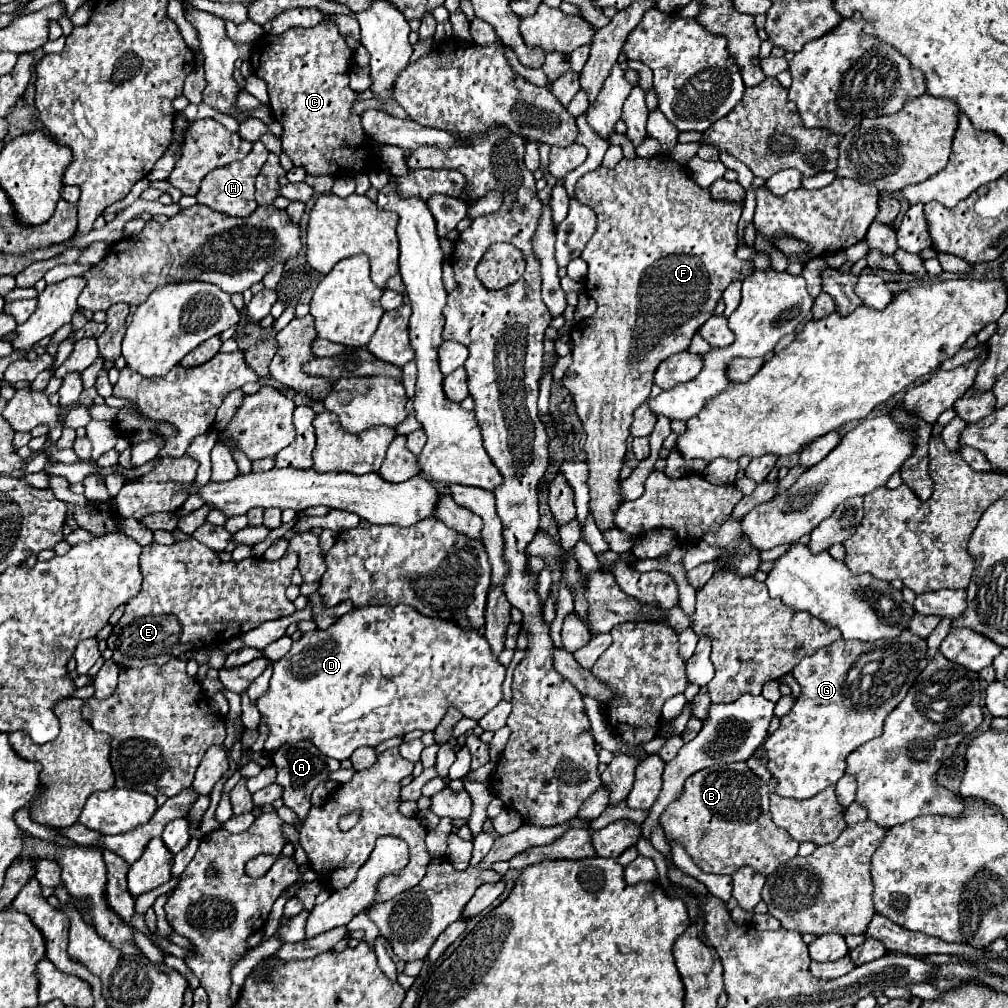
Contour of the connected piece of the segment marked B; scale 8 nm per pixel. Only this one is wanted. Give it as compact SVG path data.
M746 763L714 765L688 777L684 783L684 793L660 815L660 827L664 829L666 841L676 841L678 845L682 845L684 851L704 873L732 875L740 867L750 865L754 871L770 875L772 871L776 871L778 865L796 857L800 845L788 835L788 831L774 825L768 811L768 785L758 775L754 775Z

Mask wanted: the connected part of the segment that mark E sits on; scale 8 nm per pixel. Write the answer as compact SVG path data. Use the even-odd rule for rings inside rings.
M194 537L184 541L174 541L172 545L150 543L144 547L140 555L142 567L142 589L136 597L132 597L126 605L122 619L114 625L112 635L106 639L108 647L114 651L112 659L126 667L142 669L146 665L164 665L172 657L178 657L182 651L192 651L204 645L216 645L222 641L236 637L238 633L246 633L264 621L280 619L292 615L296 611L294 603L286 597L284 589L290 585L290 575L298 565L298 555L288 553L278 561L266 561L262 557L248 557L240 563L228 561L222 563L218 553L204 547Z

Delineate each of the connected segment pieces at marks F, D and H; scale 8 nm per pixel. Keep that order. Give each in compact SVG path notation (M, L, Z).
M654 155L650 159L622 159L614 169L604 169L598 167L596 171L586 173L584 177L578 179L576 189L574 189L574 197L576 201L580 201L582 205L588 205L596 215L598 215L598 225L596 225L596 233L592 235L592 239L588 241L586 249L582 251L582 259L588 263L588 275L586 275L586 293L596 301L598 309L590 319L584 319L580 323L576 323L570 331L570 339L572 339L572 365L568 367L562 383L564 387L574 395L574 405L576 405L576 413L580 417L580 421L584 423L586 429L586 445L584 451L588 455L586 463L590 467L590 477L588 477L588 485L590 485L590 511L596 519L596 525L600 529L608 529L612 527L612 513L614 509L622 503L622 495L618 489L618 473L622 469L624 463L624 455L626 455L626 439L630 435L630 423L632 423L632 413L636 407L640 407L648 397L650 397L650 389L652 389L652 375L656 371L656 367L668 359L674 353L680 353L684 349L688 349L692 335L698 331L698 327L708 321L714 315L716 303L720 301L724 289L732 283L732 281L742 281L748 275L752 275L752 263L750 261L742 261L736 257L736 247L738 247L738 235L736 235L736 227L738 227L738 219L742 215L744 209L744 201L728 201L728 199L714 199L710 195L708 189L698 187L690 175L686 173L686 167L676 163L672 157L668 155Z
M396 605L396 607L362 607L362 609L352 609L350 613L342 615L334 625L330 625L326 631L314 629L304 633L298 641L292 643L292 649L278 661L274 661L274 673L270 679L270 689L264 697L258 699L256 707L258 711L268 719L268 729L270 735L264 743L264 751L272 753L276 751L280 745L284 743L296 743L300 739L308 739L312 743L316 743L316 747L328 755L334 757L338 761L344 761L352 755L352 751L356 747L362 745L370 745L376 747L378 743L394 737L394 735L404 735L410 733L414 729L422 729L422 731L434 731L438 727L438 723L442 721L442 717L446 715L446 709L450 705L458 707L462 711L464 717L470 719L482 719L492 707L496 707L502 701L502 683L504 683L504 675L506 669L498 663L498 659L490 653L490 645L488 641L478 633L478 631L470 631L460 627L456 621L450 619L440 619L440 617L426 617L420 615L414 607L408 605Z
M256 141L252 151L242 159L242 161L236 161L236 163L230 163L226 167L220 167L216 171L210 171L204 179L202 179L202 185L200 185L200 191L196 193L196 199L198 203L202 205L208 205L210 209L214 211L222 211L226 215L236 215L236 217L248 217L256 207L256 199L254 199L254 193L256 193L256 177L260 173L260 169L264 167L266 163L266 147L264 143Z

